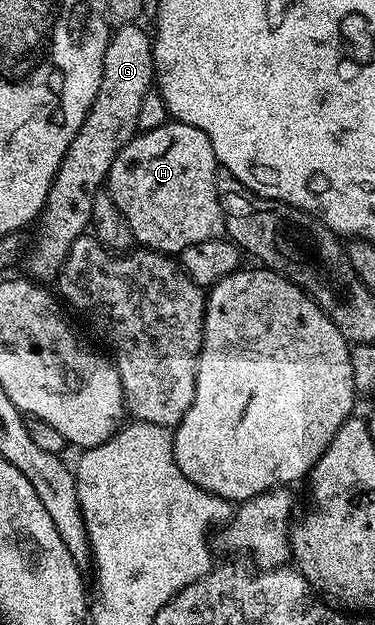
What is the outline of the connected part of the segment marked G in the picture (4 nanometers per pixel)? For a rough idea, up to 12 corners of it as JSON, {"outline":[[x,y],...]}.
{"outline":[[140,23],[108,38],[98,95],[22,257],[59,278],[154,85]]}

